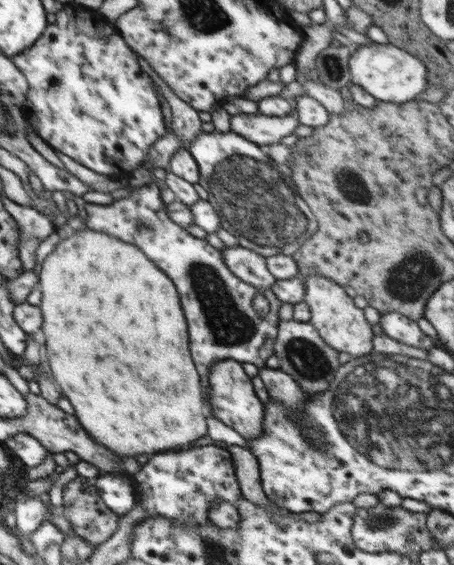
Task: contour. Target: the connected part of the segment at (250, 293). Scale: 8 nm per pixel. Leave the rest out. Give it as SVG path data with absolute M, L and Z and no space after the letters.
M156 183L137 188L126 198L109 205L85 203L87 228L133 243L173 281L180 294L185 318L189 322L191 356L207 388L209 369L217 361L249 362L260 369L274 355L280 321L281 302L271 289L258 290L235 276L224 263L219 250L203 238L195 238L187 229L168 217Z

